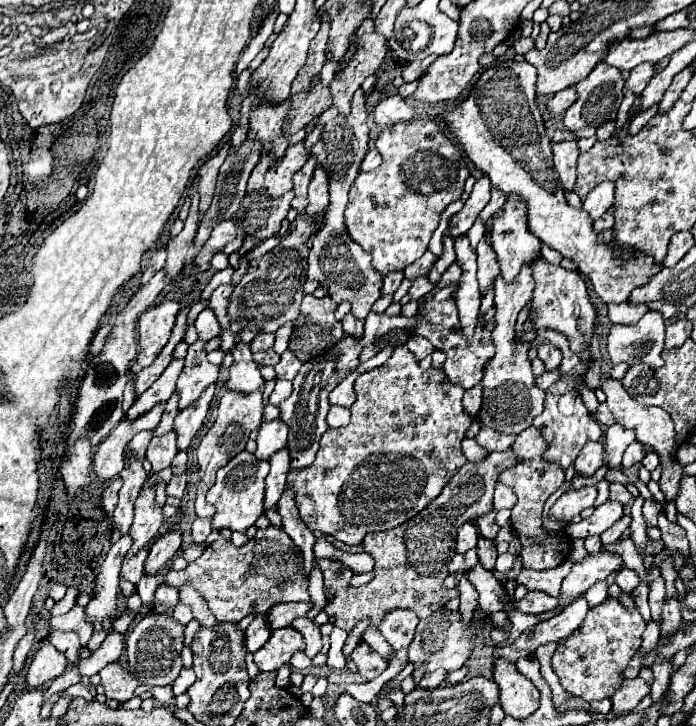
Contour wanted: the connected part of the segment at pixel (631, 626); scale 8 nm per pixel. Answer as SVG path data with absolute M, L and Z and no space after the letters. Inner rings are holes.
M607 597L601 605L591 607L589 615L585 617L583 625L573 631L565 643L557 647L553 653L553 671L557 673L561 685L585 699L585 701L599 701L605 697L611 697L617 691L617 685L621 685L623 677L617 675L621 667L637 653L641 647L641 635L645 631L647 623L639 615L639 607L627 609L617 599Z

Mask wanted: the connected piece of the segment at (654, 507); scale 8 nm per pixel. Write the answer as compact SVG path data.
M651 499L645 501L645 505L643 505L643 517L645 517L647 525L657 527L657 515L659 515L659 511L661 511L659 503L655 503L655 501L651 501Z

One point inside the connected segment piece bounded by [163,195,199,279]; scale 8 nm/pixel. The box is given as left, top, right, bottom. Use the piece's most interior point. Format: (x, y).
(178, 248)

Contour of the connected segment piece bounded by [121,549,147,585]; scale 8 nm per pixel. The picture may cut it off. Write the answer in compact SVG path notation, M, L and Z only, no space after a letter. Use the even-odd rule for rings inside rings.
M141 549L139 555L135 555L131 561L125 561L121 567L121 577L125 581L131 581L133 585L139 583L139 579L143 577L143 563L147 559L147 549Z

